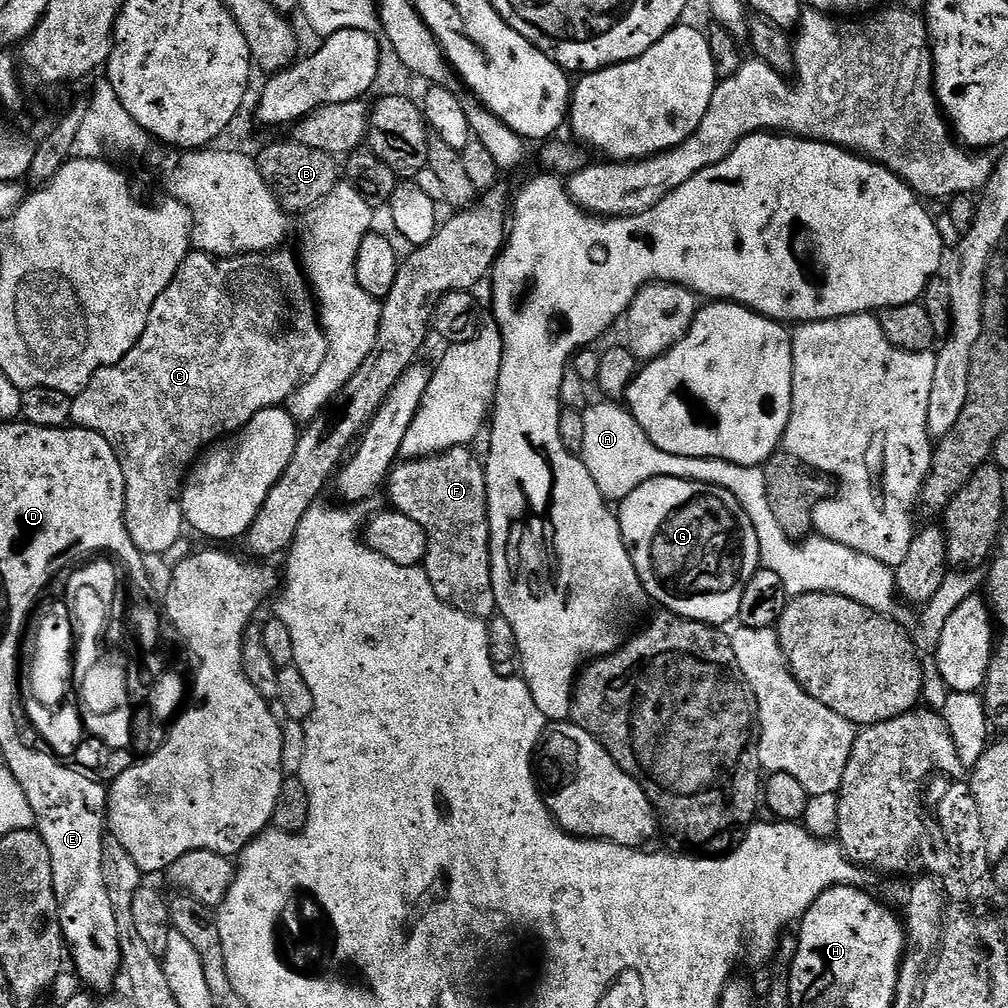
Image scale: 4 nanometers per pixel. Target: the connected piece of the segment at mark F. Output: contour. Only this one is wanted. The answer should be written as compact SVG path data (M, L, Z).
M468 446L445 448L429 456L401 459L386 477L386 489L392 499L391 507L422 526L426 536L422 567L430 578L430 586L434 586L434 594L466 614L488 618L497 611L488 546L488 491L481 457L472 450Z

